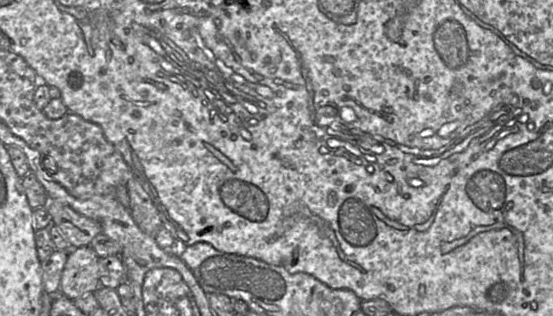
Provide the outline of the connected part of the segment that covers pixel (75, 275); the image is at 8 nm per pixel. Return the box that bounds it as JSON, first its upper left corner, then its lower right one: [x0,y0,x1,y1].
[60,246,99,300]

